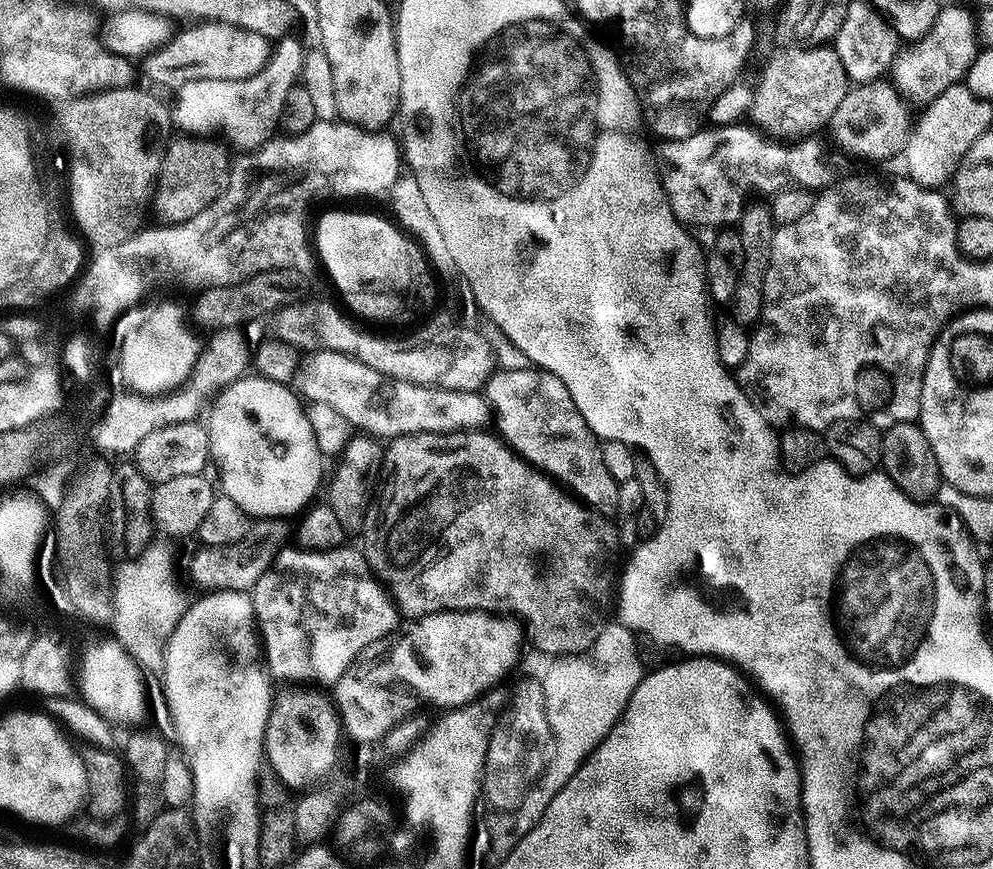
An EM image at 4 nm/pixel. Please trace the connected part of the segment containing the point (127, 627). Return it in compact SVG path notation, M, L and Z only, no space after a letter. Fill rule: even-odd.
M152 542L143 550L137 551L133 560L124 560L117 566L116 572L111 577L111 611L114 613L112 628L115 639L120 641L124 649L134 657L137 664L143 669L159 669L164 662L164 648L168 645L170 634L174 626L182 618L184 611L188 609L190 596L180 589L180 584L176 581L176 564L172 561L172 552L164 544Z

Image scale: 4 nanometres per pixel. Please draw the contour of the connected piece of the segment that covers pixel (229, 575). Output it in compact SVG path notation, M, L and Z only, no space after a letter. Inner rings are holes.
M264 518L259 522L253 523L249 527L246 535L240 540L235 540L229 544L210 544L201 547L200 553L192 560L192 576L200 584L205 584L205 589L215 590L218 592L248 592L256 585L258 578L266 569L272 567L272 562L276 558L276 553L280 551L284 540L285 521L280 518Z

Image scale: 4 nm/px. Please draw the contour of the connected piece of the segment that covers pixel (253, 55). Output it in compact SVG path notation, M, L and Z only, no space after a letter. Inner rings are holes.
M196 22L191 26L193 28L188 28L185 32L177 31L168 43L160 45L143 61L144 72L154 83L179 85L182 80L180 72L185 72L183 74L185 77L194 80L245 80L258 74L266 66L270 55L270 40L262 34L239 28L236 25L217 22Z

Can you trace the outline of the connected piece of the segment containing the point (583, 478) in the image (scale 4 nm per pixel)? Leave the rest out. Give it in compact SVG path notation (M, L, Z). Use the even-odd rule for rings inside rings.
M535 366L493 371L482 392L505 444L541 472L548 473L581 501L618 501L621 485L602 462L601 441L578 414L570 390L554 374Z

